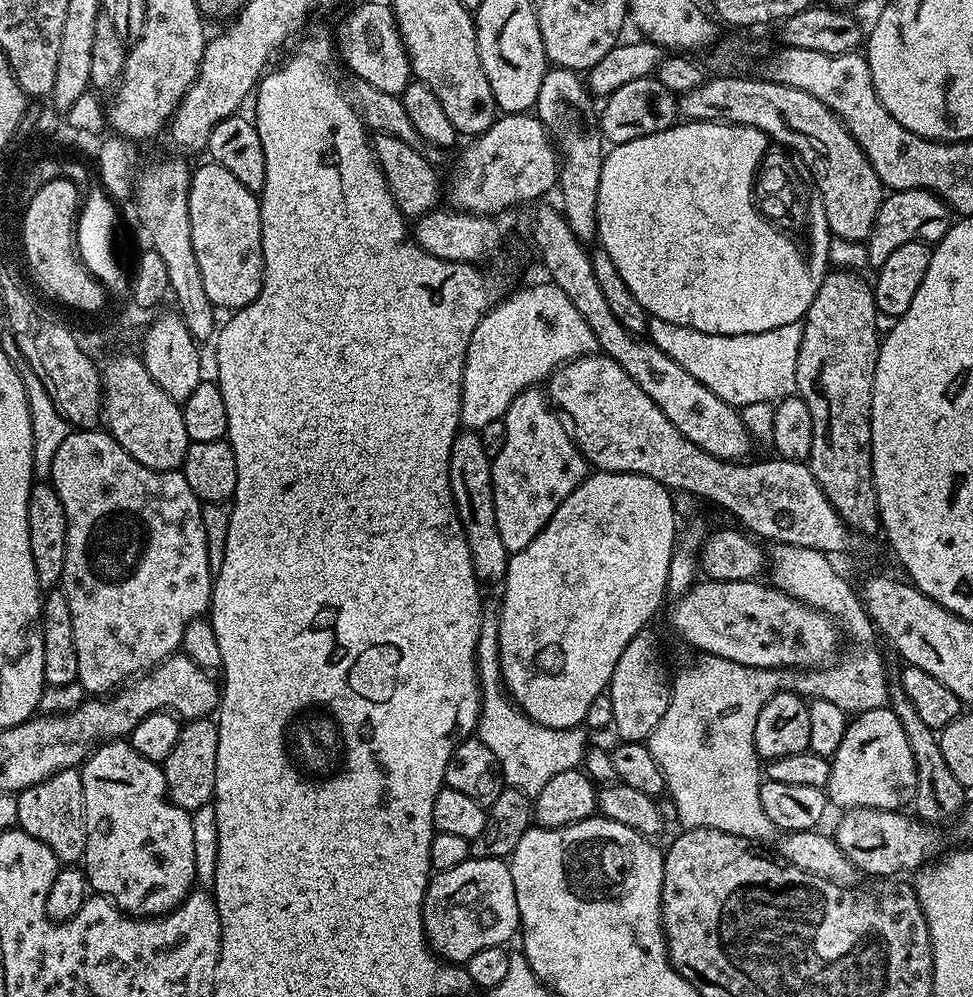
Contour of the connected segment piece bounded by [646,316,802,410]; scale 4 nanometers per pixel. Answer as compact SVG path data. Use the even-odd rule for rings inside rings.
M651 317L646 325L647 339L651 340L666 358L674 358L686 374L698 378L706 390L718 394L722 402L739 410L750 406L750 402L779 402L785 396L796 392L796 371L798 370L798 350L802 346L802 327L778 326L774 330L755 332L754 334L706 334L702 330L694 330L690 326L678 326L678 322L666 322L666 318Z

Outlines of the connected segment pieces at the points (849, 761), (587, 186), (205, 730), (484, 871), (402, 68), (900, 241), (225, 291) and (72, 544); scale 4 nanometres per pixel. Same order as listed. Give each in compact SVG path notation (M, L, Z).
M891 707L859 713L849 723L842 743L830 758L830 782L826 795L840 810L849 808L903 809L916 793L916 767L906 742L906 730Z
M552 66L545 71L542 78L534 109L534 115L544 123L544 128L558 153L558 208L569 223L570 230L581 242L597 239L598 182L602 178L602 166L606 155L606 144L598 127L598 108L592 103L594 97L581 73L569 68Z
M212 718L187 721L178 734L178 742L174 742L174 750L170 750L170 758L163 762L164 781L168 787L168 799L189 814L202 806L212 804L216 795L216 767L218 766L218 730L217 721Z
M469 858L445 872L436 872L429 879L424 899L424 933L428 946L442 960L457 966L467 965L468 959L486 946L504 946L520 926L518 898L514 894L511 867L500 858Z
M387 3L360 4L341 22L338 56L344 59L355 79L368 82L386 94L399 97L414 79L410 58L396 28L396 16Z
M924 188L889 191L884 201L880 203L878 214L874 218L874 226L867 238L868 268L878 270L898 250L898 246L906 246L906 242L919 239L925 242L935 242L948 233L954 223L953 213L940 197Z
M205 162L200 169L197 167L193 171L190 190L188 191L188 205L190 206L190 242L194 242L194 258L198 258L198 270L202 272L202 286L206 289L206 298L210 298L210 302L217 309L228 308L227 310L235 310L252 304L254 298L258 298L258 294L262 290L262 282L264 281L262 222L260 221L260 201L257 193L246 190L246 186L242 186L242 182L238 182L238 178L234 178L234 174L230 174L230 170L226 170L222 166L211 162Z
M104 430L69 431L66 442L62 442L62 446L58 446L58 454L54 454L50 483L52 488L58 494L58 498L62 498L62 510L66 510L66 522L68 523L68 529L66 530L68 545L66 546L66 562L64 563L62 590L66 594L66 602L70 602L70 622L74 622L74 650L78 654L78 682L83 686L85 693L100 698L105 694L115 693L116 689L121 687L125 682L147 672L150 668L155 668L156 665L162 663L167 656L173 655L173 653L180 648L182 634L186 630L188 623L192 620L201 619L201 617L209 611L212 602L212 582L214 579L214 573L212 573L210 566L206 562L206 530L202 526L202 501L196 497L194 490L190 490L190 482L186 482L183 471L159 472L153 468L142 466L142 462L138 462L131 454L129 454L129 452L122 450L122 446L118 441L115 440L114 437L108 435L107 431Z

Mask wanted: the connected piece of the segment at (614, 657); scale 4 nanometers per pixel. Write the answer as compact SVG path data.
M593 471L569 494L562 506L554 510L550 522L542 526L542 530L522 550L511 553L508 557L508 573L504 575L504 601L499 601L500 629L498 630L498 650L500 651L500 669L504 679L504 687L517 706L534 722L544 727L579 728L585 723L587 710L594 698L609 691L611 676L618 665L618 658L629 645L630 640L640 631L647 629L655 618L660 603L666 600L668 575L670 574L670 558L676 548L678 531L676 532L678 513L674 496L663 484L654 482L654 478L634 474L633 472L601 472Z

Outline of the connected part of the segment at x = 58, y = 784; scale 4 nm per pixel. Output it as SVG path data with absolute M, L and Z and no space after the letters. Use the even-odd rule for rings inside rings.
M67 768L34 786L24 788L16 796L17 825L38 842L46 842L59 858L61 865L76 866L84 859L86 850L86 806L82 798L80 768Z

